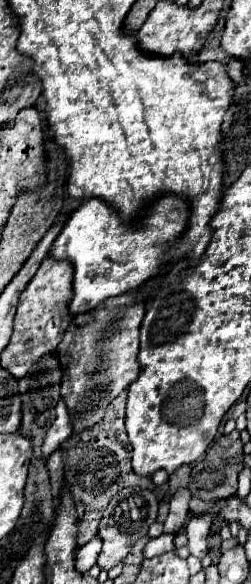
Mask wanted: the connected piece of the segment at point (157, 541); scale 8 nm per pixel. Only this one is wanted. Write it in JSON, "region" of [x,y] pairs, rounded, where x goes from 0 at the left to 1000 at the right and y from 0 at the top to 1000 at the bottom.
{"region":[[[641,914],[625,921],[602,921],[570,942],[578,955],[610,955],[610,952],[633,952],[633,949],[657,949],[673,942],[689,942],[689,921],[697,914]]]}

